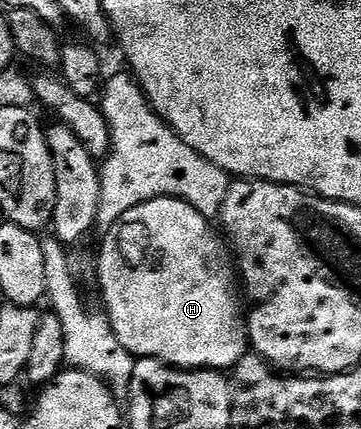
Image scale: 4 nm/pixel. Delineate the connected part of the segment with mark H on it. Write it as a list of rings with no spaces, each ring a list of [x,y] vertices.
[[[152,199],[127,213],[123,213],[120,220],[112,223],[104,232],[105,240],[101,243],[101,256],[97,259],[97,279],[101,282],[101,295],[105,298],[104,314],[107,316],[111,329],[123,345],[134,357],[142,359],[157,359],[161,363],[168,363],[171,367],[182,369],[208,369],[224,372],[237,366],[238,361],[247,353],[247,336],[243,330],[243,311],[237,308],[237,299],[233,296],[235,287],[235,267],[231,262],[230,252],[223,242],[222,236],[215,230],[210,220],[204,219],[191,205],[178,199]]]

